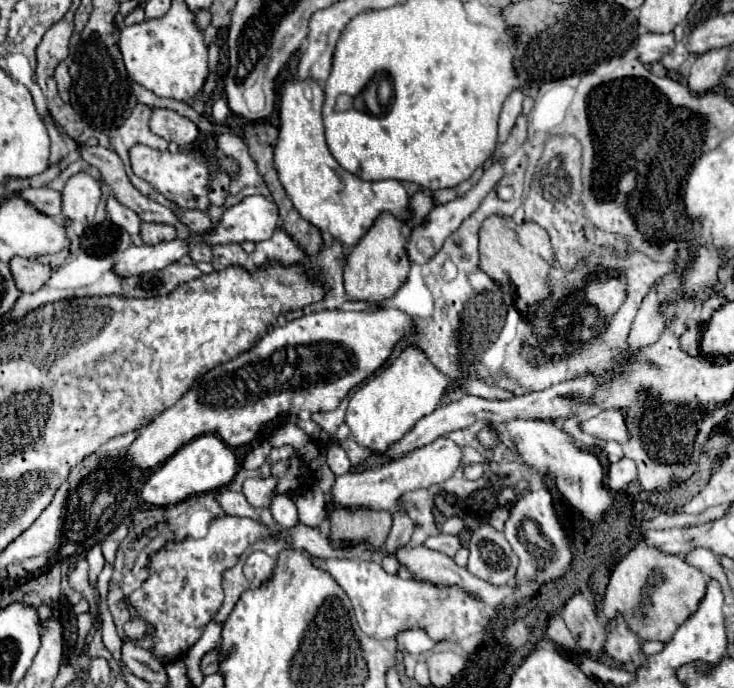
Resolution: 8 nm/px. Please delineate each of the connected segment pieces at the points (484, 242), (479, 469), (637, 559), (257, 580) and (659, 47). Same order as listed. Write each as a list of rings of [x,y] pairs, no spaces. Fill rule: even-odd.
[[[489,216],[479,230],[479,268],[501,286],[515,288],[515,304],[521,314],[527,314],[549,296],[547,274],[553,266],[553,250],[547,232],[535,222],[517,224],[507,216]]]
[[[487,464],[465,466],[465,468],[463,468],[463,476],[465,476],[465,480],[477,480],[477,478],[481,478],[481,476],[485,474],[485,470],[487,470]]]
[[[641,542],[615,566],[603,598],[603,614],[613,620],[621,612],[639,640],[669,642],[675,630],[695,612],[705,596],[705,586],[707,576],[687,564],[685,558]]]
[[[255,550],[245,560],[243,572],[245,572],[247,580],[251,582],[251,586],[259,586],[261,582],[265,582],[271,576],[273,566],[275,569],[276,561],[271,560],[271,558],[266,558],[262,553],[264,552],[261,552],[261,550]]]
[[[643,32],[637,40],[637,52],[639,60],[645,64],[661,60],[667,52],[675,48],[675,36],[669,34],[657,34],[657,32]]]

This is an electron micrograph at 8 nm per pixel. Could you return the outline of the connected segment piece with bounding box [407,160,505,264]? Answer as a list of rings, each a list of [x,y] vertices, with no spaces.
[[[493,160],[491,166],[485,170],[483,178],[475,184],[475,188],[471,188],[471,190],[465,192],[463,196],[459,196],[459,198],[455,198],[455,200],[451,200],[451,202],[447,202],[447,204],[443,204],[443,206],[435,206],[435,208],[431,210],[431,214],[423,220],[423,224],[419,224],[419,226],[413,230],[411,238],[409,238],[409,244],[407,244],[409,260],[415,262],[415,264],[425,264],[435,252],[439,252],[441,246],[443,246],[443,242],[447,240],[447,236],[451,236],[451,232],[455,232],[455,228],[459,228],[459,224],[461,224],[467,216],[471,216],[471,214],[479,208],[479,204],[483,202],[483,198],[495,188],[495,184],[497,184],[497,182],[501,180],[501,176],[503,176],[503,170],[505,170],[505,162],[503,162],[503,160]]]

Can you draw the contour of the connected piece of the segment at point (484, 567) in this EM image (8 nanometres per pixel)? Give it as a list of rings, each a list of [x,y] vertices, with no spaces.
[[[481,522],[469,540],[469,572],[495,586],[511,584],[517,570],[517,556],[513,554],[503,532],[497,532],[487,522]]]

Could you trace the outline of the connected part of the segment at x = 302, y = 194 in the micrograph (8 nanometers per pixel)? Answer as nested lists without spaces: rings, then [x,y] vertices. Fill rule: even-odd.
[[[283,80],[279,88],[281,126],[273,152],[275,170],[279,172],[279,180],[299,214],[311,224],[315,224],[319,230],[327,228],[335,240],[351,248],[371,228],[371,224],[381,212],[389,210],[399,218],[407,218],[409,196],[399,180],[369,182],[353,176],[351,172],[339,166],[325,142],[321,106],[323,90],[319,84],[315,84],[315,80]]]

